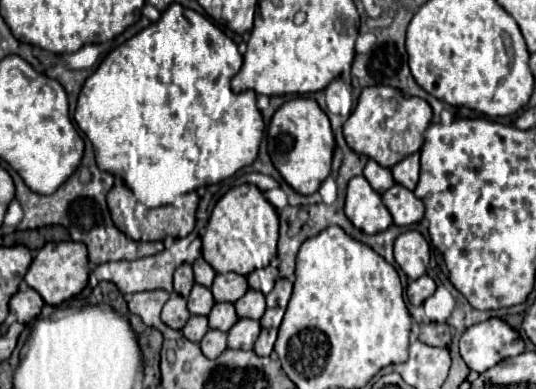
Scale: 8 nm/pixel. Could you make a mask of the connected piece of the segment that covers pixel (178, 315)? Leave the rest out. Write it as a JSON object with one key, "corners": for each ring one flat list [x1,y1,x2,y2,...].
{"corners":[[174,293,162,309,162,321,172,329,182,329,188,319,190,319,190,311,186,307,186,299]]}

